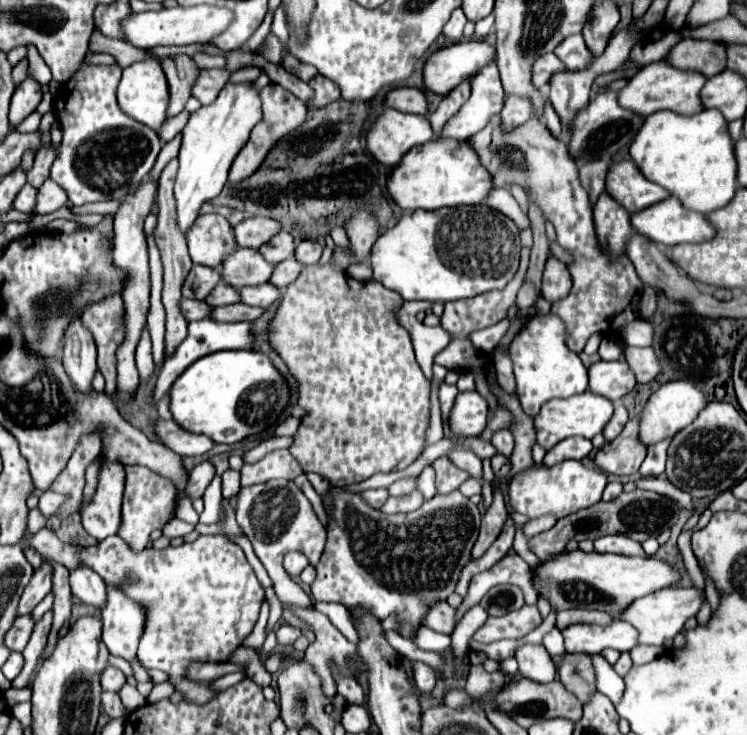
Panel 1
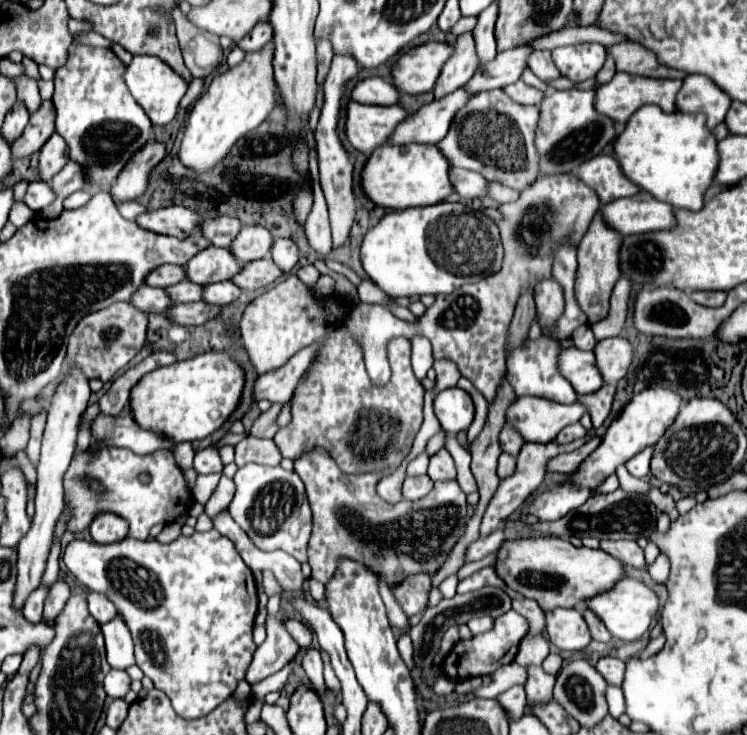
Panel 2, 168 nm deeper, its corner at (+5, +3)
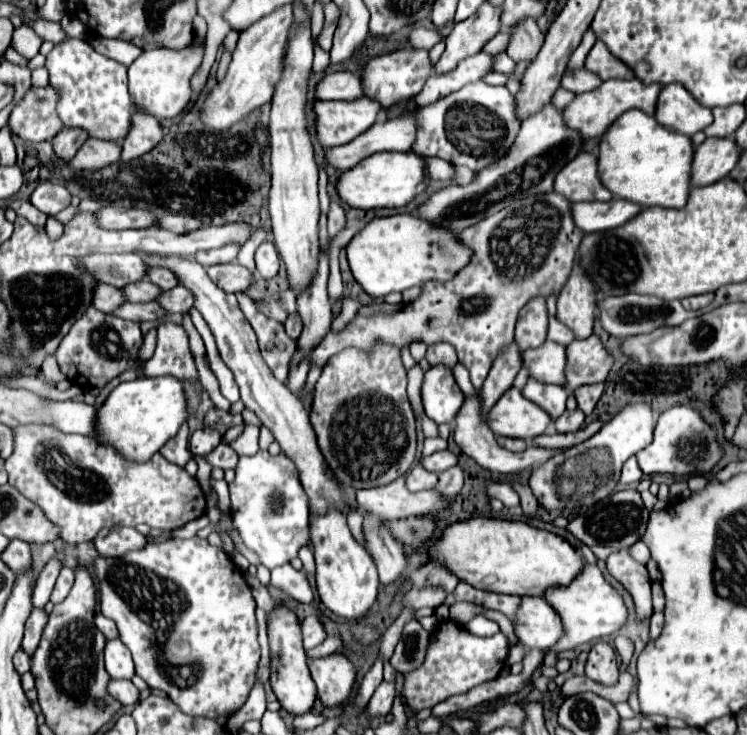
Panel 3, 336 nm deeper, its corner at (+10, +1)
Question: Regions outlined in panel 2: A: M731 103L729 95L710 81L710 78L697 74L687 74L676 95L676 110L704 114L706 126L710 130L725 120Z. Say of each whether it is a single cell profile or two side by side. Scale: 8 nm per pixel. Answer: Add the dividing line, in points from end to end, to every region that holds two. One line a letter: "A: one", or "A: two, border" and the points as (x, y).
A: one

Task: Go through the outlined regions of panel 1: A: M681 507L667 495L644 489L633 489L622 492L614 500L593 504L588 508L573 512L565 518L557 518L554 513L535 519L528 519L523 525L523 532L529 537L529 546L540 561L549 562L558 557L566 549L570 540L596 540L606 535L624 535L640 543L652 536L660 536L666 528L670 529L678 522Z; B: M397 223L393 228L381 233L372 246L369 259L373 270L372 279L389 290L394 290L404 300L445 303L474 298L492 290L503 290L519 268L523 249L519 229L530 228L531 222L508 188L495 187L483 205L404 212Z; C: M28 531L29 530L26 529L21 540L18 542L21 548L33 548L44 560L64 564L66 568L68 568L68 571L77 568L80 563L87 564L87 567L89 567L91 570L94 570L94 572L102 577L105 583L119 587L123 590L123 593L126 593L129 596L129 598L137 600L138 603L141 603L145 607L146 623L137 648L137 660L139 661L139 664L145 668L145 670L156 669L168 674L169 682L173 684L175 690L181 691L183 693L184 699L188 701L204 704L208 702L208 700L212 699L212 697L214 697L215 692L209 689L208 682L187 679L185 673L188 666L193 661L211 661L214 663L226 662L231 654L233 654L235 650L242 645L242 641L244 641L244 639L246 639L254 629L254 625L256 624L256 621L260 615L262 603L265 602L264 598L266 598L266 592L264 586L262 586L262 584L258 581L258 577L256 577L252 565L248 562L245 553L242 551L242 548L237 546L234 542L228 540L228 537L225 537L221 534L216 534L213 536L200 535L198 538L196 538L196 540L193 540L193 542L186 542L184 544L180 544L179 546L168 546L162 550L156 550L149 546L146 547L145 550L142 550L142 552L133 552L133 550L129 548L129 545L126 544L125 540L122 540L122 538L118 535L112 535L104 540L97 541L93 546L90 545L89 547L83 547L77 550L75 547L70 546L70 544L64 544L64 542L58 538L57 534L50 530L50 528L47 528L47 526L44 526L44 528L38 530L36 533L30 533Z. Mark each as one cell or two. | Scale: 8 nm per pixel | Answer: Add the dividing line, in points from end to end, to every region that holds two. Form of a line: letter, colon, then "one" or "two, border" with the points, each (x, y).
A: two, border (558, 518), (553, 526), (529, 538)
B: two, border (484, 203), (507, 215), (519, 228)
C: one

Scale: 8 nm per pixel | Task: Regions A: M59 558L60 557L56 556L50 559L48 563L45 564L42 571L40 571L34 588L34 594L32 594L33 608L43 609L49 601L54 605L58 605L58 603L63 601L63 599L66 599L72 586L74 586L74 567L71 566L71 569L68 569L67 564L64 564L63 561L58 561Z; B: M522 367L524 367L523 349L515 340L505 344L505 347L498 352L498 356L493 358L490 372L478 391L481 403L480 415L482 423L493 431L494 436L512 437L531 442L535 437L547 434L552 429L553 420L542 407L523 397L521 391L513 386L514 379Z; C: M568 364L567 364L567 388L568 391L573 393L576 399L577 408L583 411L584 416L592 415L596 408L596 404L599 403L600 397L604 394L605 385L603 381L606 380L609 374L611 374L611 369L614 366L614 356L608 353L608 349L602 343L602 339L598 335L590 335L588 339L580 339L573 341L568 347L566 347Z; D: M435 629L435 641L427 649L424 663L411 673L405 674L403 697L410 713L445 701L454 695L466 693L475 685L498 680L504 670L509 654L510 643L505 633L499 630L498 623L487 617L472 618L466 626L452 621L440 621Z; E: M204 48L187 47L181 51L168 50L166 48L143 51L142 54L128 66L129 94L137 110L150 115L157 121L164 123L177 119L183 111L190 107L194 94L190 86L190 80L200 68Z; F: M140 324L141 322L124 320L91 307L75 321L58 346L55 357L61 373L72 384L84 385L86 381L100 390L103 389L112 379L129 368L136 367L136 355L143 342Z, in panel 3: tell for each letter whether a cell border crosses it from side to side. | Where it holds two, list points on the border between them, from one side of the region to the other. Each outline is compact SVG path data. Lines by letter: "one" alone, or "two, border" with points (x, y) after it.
A: two, border (64, 564), (58, 572), (49, 600)
B: two, border (513, 386), (491, 407), (487, 413), (486, 424)
C: two, border (602, 383), (582, 384), (570, 391)
D: two, border (464, 627), (477, 635), (490, 635), (499, 630)
E: one
F: one

